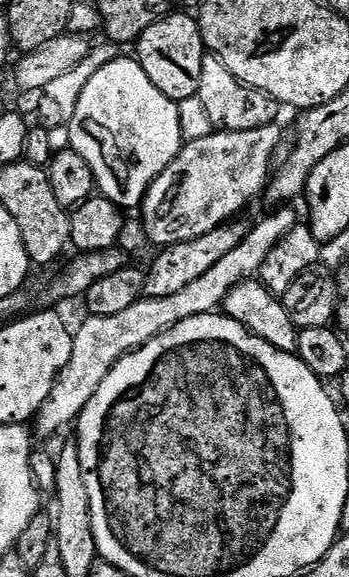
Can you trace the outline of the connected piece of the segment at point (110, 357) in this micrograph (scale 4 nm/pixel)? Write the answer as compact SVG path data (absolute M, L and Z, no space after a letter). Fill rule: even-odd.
M279 207L275 217L267 217L260 225L251 225L247 237L221 263L216 263L201 279L189 283L177 295L168 297L144 296L133 307L121 311L121 315L105 315L104 317L88 316L87 322L78 330L74 330L73 355L69 363L61 371L59 380L55 382L49 399L41 406L37 414L39 433L43 437L51 437L59 433L67 424L78 422L81 411L93 399L97 387L109 375L109 371L126 353L133 353L149 343L166 329L171 329L185 319L193 319L197 315L216 312L223 300L245 280L254 278L260 272L267 256L282 239L296 228L295 213L291 207Z

